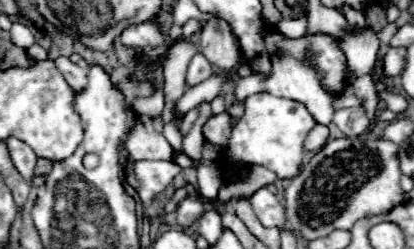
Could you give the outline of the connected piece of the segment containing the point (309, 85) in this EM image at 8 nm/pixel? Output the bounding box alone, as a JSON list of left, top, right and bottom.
[235,55,333,125]

